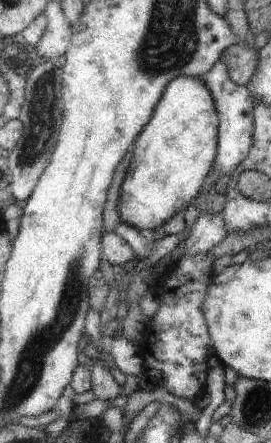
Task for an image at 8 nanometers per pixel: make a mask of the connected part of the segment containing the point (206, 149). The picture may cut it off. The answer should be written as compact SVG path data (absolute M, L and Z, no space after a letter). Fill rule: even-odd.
M180 76L168 84L163 99L153 113L144 131L137 137L136 149L133 150L130 165L121 185L118 198L120 221L134 226L140 231L144 229L160 229L174 215L188 209L192 201L200 195L210 169L215 167L219 155L219 127L221 121L219 110L211 89L201 78Z

